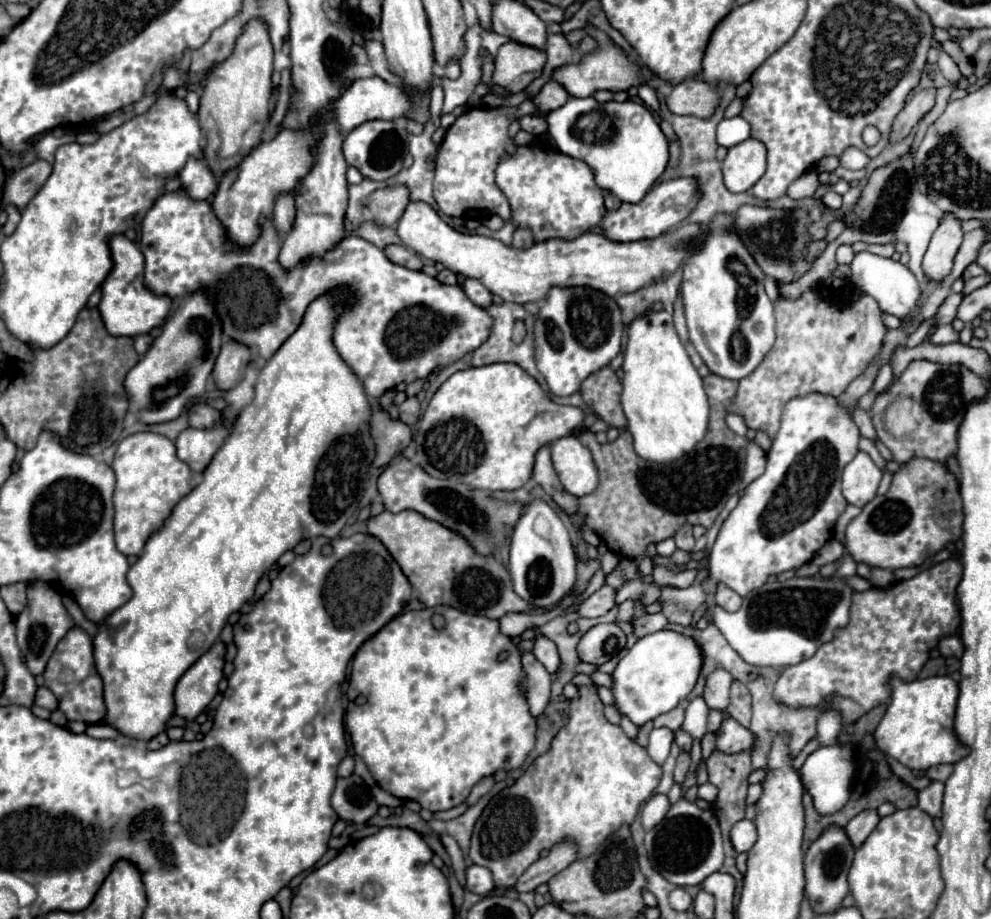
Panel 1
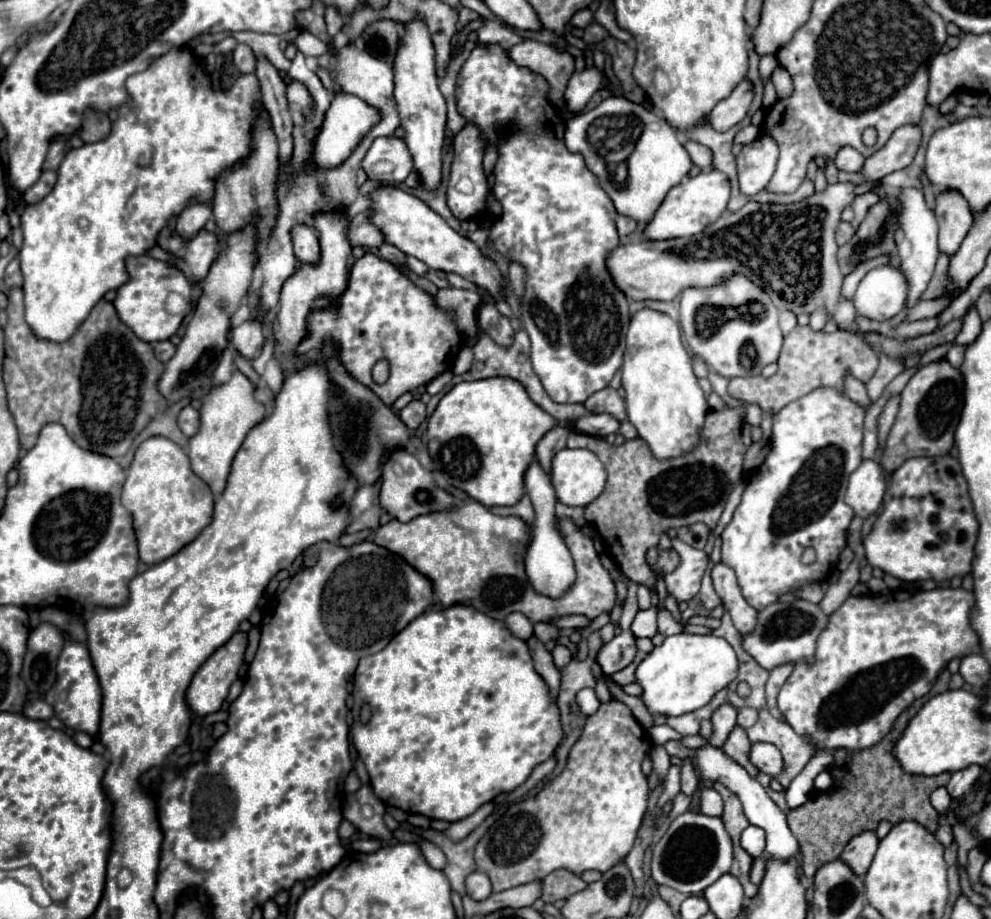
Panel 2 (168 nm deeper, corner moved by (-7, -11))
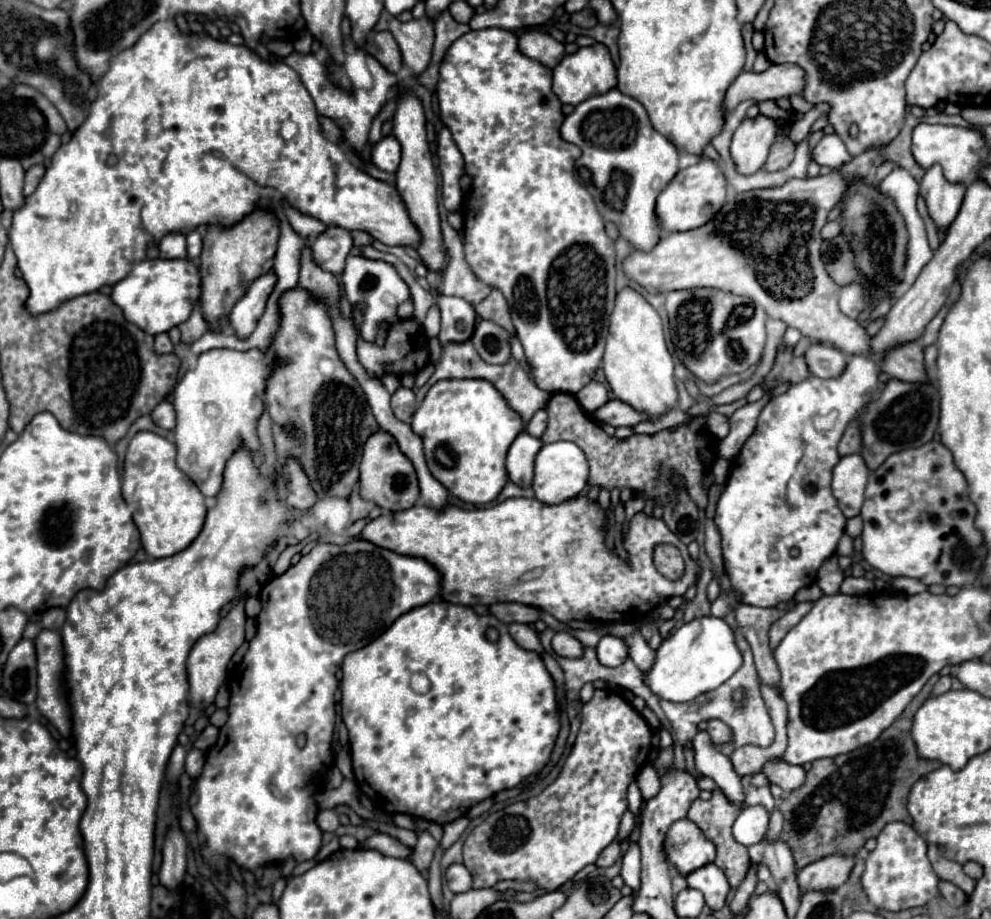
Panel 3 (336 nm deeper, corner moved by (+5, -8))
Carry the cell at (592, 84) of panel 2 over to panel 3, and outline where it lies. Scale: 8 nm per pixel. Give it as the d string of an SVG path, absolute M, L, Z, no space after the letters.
M603 43L579 47L575 53L565 55L565 59L553 69L553 93L561 99L561 103L579 105L583 99L607 93L615 85L617 85L617 69L611 61L609 49Z

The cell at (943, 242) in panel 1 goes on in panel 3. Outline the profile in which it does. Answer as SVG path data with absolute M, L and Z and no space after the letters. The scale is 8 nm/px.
M931 165L921 179L921 197L927 203L931 219L939 231L945 231L957 217L965 195L963 183L949 183L943 177L941 165Z

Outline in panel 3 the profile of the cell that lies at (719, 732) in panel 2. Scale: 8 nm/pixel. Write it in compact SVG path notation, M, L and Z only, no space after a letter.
M711 719L709 721L709 727L707 727L707 733L711 735L711 741L715 745L725 745L725 743L731 743L733 741L733 731L727 723L719 721L719 719Z

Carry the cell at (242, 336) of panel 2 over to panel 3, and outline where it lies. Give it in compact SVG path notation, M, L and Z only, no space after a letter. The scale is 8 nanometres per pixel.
M273 271L263 273L261 277L257 277L253 281L253 285L243 295L243 299L239 299L239 303L233 307L229 321L231 321L231 329L237 337L249 337L253 333L259 317L265 311L267 297L273 291L275 283L277 283L277 277Z

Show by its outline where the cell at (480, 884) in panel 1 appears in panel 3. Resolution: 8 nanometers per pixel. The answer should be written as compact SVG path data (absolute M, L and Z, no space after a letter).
M459 863L449 865L445 879L447 879L447 887L453 893L465 893L471 889L471 873L465 869L465 865L459 865Z

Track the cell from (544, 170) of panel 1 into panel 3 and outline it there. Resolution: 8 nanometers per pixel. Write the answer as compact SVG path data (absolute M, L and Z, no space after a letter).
M489 27L481 31L469 31L463 37L459 37L451 47L447 49L441 67L439 67L439 85L437 85L437 99L441 107L441 121L451 129L451 135L463 153L465 159L465 173L471 177L471 191L465 197L463 205L463 221L465 221L465 231L463 231L463 243L465 243L465 259L475 273L479 281L485 285L493 285L499 289L511 309L511 319L517 329L517 337L525 349L525 357L531 365L531 379L535 381L537 387L541 387L547 393L577 393L583 389L595 375L603 349L605 349L605 339L607 339L607 327L609 327L609 317L615 305L615 247L613 241L605 233L605 221L599 215L595 201L591 199L589 191L579 185L573 177L573 165L581 157L581 151L577 145L567 143L561 139L561 123L565 119L561 111L561 101L557 95L551 91L551 69L541 65L535 59L525 57L519 47L517 47L517 35L507 29L499 27Z

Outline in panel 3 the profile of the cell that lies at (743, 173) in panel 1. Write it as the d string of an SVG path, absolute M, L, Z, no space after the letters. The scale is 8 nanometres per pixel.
M757 115L753 119L743 119L741 121L741 125L737 127L737 131L733 135L733 141L731 141L731 157L735 159L735 165L737 165L739 173L751 175L765 165L769 149L771 149L775 137L777 137L775 129L777 129L775 121L771 117L765 117L765 115Z

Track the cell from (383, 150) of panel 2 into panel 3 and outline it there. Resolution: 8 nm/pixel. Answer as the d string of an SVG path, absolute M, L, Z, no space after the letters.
M389 135L389 137L383 137L371 151L371 157L373 157L373 163L381 169L381 171L387 171L387 173L395 173L397 167L399 167L399 161L401 161L401 145L399 141Z

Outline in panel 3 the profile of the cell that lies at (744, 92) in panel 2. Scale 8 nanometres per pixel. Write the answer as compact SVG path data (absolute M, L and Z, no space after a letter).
M773 63L763 73L741 73L725 95L725 109L733 111L741 101L767 101L799 95L805 89L805 71L793 63Z

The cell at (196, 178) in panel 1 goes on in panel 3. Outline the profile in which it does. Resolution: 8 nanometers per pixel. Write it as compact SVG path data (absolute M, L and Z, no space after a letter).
M169 233L159 243L159 257L161 259L185 259L185 235L181 233Z

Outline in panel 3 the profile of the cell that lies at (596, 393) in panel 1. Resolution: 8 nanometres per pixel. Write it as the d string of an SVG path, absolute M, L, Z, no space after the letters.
M591 381L587 383L577 395L577 401L579 405L587 411L587 413L595 413L599 407L603 407L607 401L609 401L609 391L603 383L599 381Z

